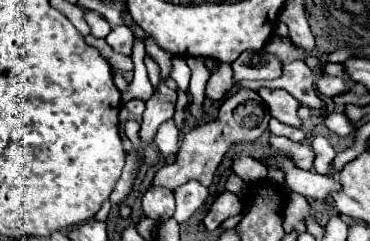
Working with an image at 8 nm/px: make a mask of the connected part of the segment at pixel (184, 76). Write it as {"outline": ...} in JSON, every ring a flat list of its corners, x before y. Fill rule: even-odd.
{"outline":[[178,57,174,61,174,67,172,67,172,79,178,83,178,87,182,91,188,91,188,83,190,83,190,69,186,65,186,61,182,57]]}

